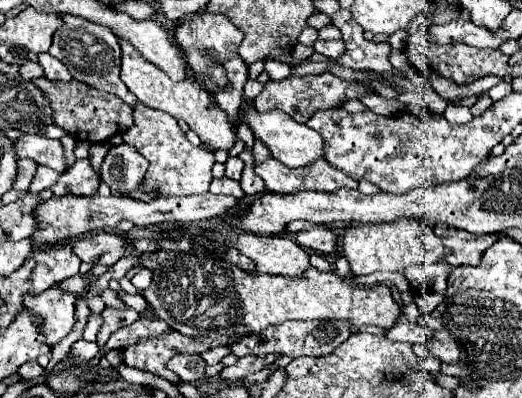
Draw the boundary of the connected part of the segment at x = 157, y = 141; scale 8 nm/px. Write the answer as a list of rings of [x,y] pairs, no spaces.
[[[138,103],[134,107],[134,125],[122,135],[122,141],[136,147],[150,161],[148,177],[142,185],[144,191],[158,191],[164,197],[196,195],[208,191],[208,185],[212,181],[212,165],[216,163],[216,159],[208,149],[194,147],[186,139],[178,121],[172,119],[172,115]]]

